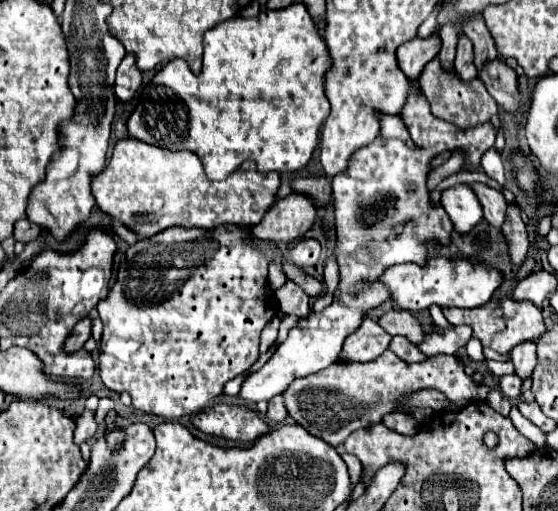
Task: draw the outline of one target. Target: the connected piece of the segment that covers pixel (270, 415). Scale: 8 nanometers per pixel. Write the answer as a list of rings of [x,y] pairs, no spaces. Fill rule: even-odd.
[[[275,395],[269,401],[269,411],[267,411],[267,419],[269,421],[283,421],[287,417],[287,409],[283,403],[283,395]]]

